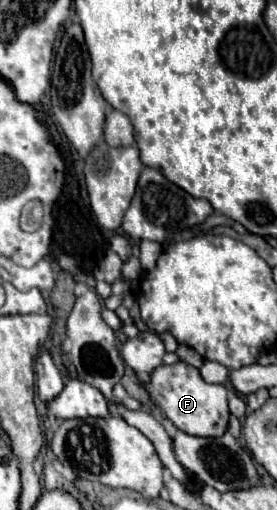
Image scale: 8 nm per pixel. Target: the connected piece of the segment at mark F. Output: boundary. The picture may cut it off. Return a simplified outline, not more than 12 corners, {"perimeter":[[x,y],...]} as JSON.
{"perimeter":[[177,362],[151,376],[151,396],[191,436],[227,430],[227,388]]}

